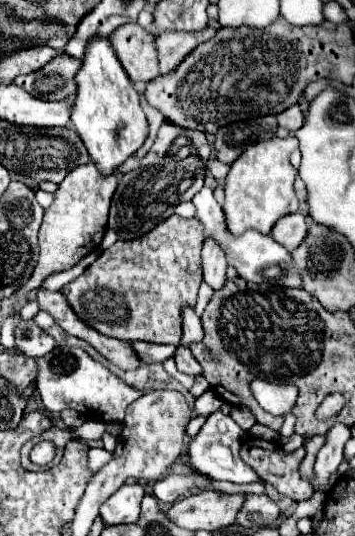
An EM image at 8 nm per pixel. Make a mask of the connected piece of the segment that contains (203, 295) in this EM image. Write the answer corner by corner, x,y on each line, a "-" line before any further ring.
202,283
200,291
198,291
198,303
196,303
196,309
194,309
198,313
198,317
204,313
206,305
208,305
208,299
212,299
212,289
208,289
208,285

